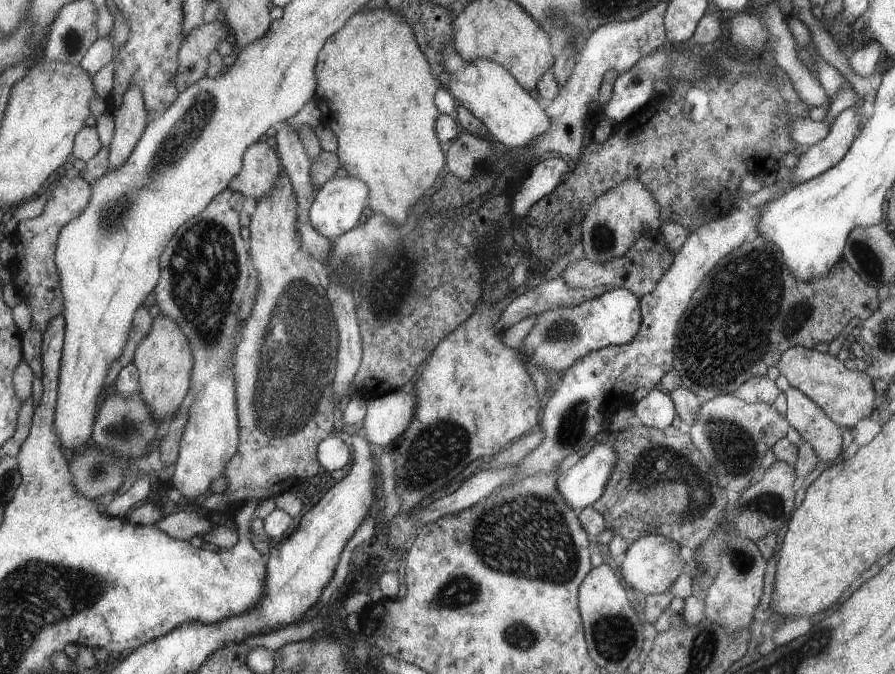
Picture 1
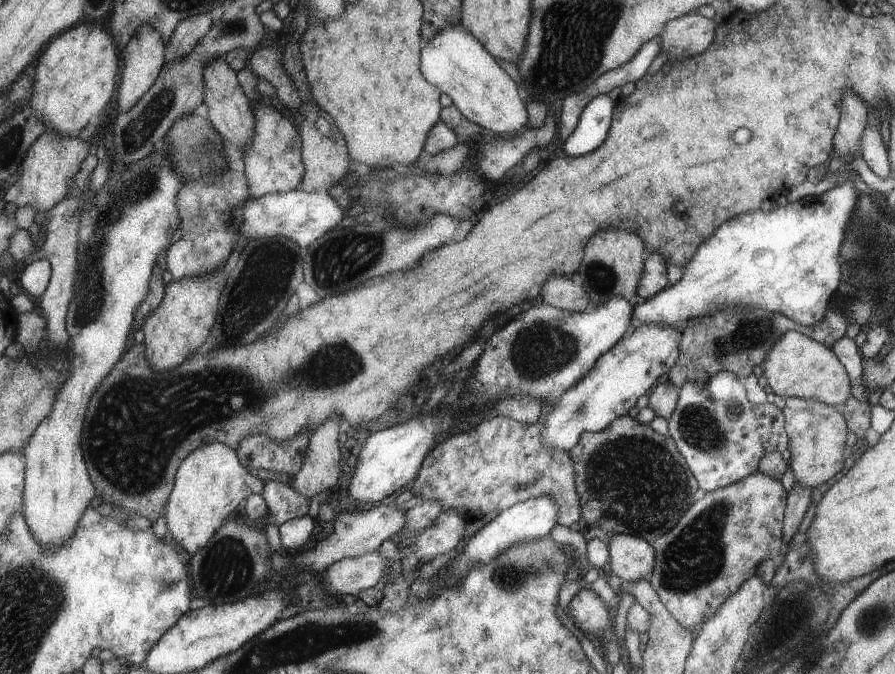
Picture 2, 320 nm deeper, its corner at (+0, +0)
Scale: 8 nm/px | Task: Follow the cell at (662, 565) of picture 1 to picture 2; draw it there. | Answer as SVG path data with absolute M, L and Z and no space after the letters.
M617 534L617 536L612 536L612 540L608 544L610 574L618 576L622 582L635 582L641 579L652 569L655 556L656 553L652 545L645 540L641 540L641 538L637 538L637 536Z

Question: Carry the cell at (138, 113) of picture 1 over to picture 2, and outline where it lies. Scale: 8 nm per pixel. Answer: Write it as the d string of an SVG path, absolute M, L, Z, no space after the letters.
M149 24L141 25L131 37L127 46L123 49L125 53L125 66L122 67L121 86L118 86L118 114L127 112L137 101L144 96L145 91L151 88L153 82L159 76L160 69L164 64L165 41L158 30Z

